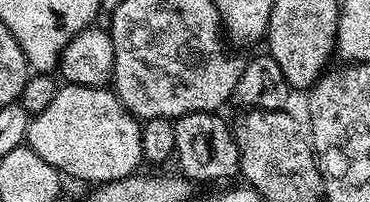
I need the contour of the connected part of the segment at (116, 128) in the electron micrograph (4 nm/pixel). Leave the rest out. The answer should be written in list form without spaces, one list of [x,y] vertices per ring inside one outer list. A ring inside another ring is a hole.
[[[65,83],[58,86],[51,105],[30,118],[27,146],[62,176],[70,175],[92,185],[114,183],[134,174],[142,165],[141,129],[139,120],[109,87]]]

